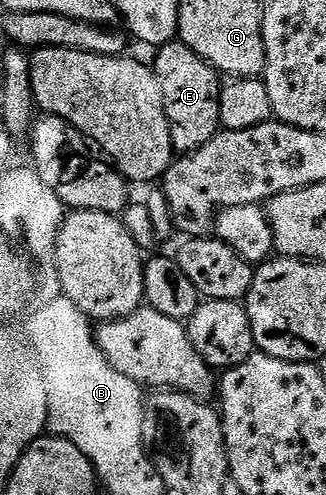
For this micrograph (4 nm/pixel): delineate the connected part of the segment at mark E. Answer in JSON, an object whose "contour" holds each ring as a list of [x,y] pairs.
{"contour":[[[180,40],[157,47],[155,62],[152,67],[160,92],[164,100],[164,112],[170,125],[170,135],[175,151],[193,152],[200,149],[220,130],[220,92],[223,79],[192,48]]]}

